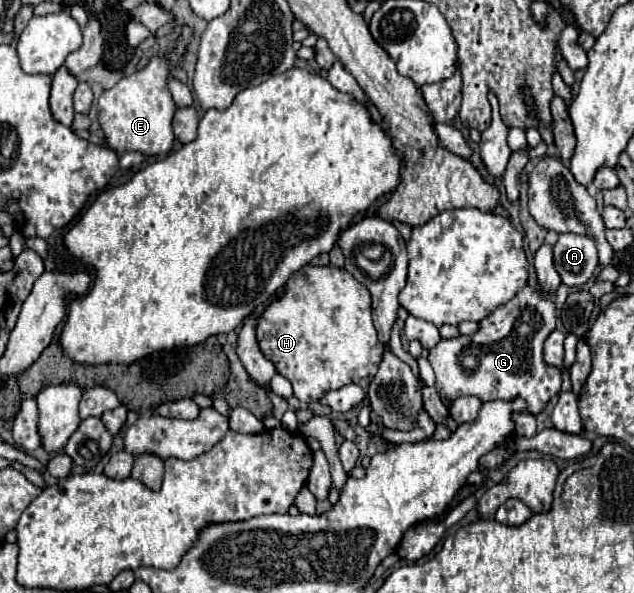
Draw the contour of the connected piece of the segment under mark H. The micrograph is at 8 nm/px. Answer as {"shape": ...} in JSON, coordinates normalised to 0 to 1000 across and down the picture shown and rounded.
{"shape":[[[476,449],[454,472],[454,489],[442,506],[432,506],[420,526],[407,536],[404,550],[410,590],[423,607],[432,610],[438,631],[461,644],[464,668],[476,681],[505,675],[514,661],[539,654],[546,648],[565,648],[571,654],[590,637],[603,607],[603,580],[587,546],[587,516],[580,486],[571,482],[543,452],[527,449]]]}

